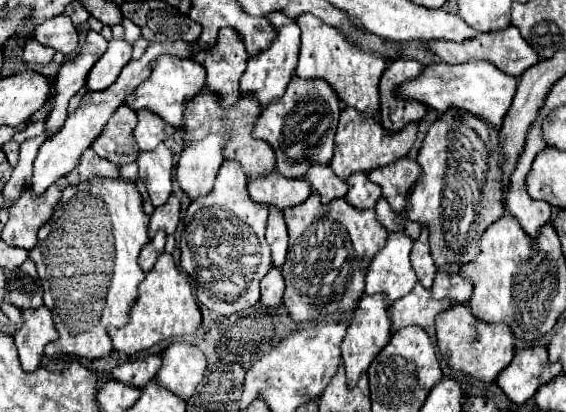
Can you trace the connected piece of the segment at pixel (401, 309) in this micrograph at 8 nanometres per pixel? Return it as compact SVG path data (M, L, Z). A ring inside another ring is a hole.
M417 283L409 295L405 295L403 299L395 301L389 307L391 333L395 333L407 325L417 325L417 327L427 329L433 325L433 321L439 313L449 309L447 305L451 305L451 303L447 303L447 299L443 299L443 301L431 299L431 291L425 289L421 283Z

